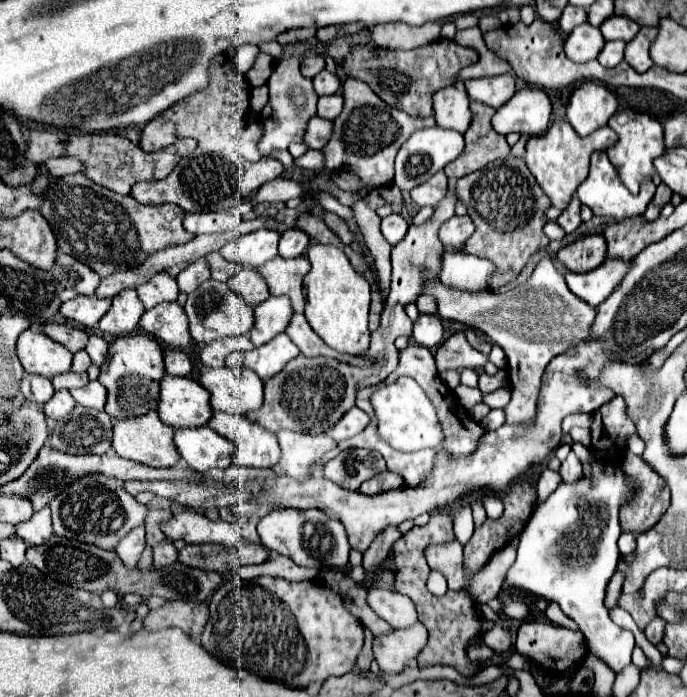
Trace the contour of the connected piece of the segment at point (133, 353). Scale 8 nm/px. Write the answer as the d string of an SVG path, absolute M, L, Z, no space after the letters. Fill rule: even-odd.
M125 335L109 345L109 355L101 363L99 381L107 389L105 411L111 417L135 417L157 409L159 379L165 375L163 349L147 335Z

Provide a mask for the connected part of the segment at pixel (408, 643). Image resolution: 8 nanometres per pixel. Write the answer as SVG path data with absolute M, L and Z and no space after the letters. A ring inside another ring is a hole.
M421 621L405 629L393 629L373 639L375 659L385 673L399 673L407 665L409 659L417 657L417 653L427 643L427 629Z

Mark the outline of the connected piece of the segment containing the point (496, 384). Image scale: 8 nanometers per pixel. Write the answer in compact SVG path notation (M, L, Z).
M498 370L495 375L487 375L487 373L481 373L479 375L479 389L483 395L495 391L503 387L507 381L507 372L505 370Z

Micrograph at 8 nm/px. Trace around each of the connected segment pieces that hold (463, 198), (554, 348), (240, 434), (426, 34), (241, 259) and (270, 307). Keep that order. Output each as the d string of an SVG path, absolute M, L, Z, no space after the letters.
M515 157L489 163L485 169L457 179L455 189L459 201L467 207L477 227L473 237L467 239L461 251L489 259L495 265L495 271L489 277L487 287L491 291L497 291L499 287L507 285L513 277L519 275L519 271L525 267L533 253L549 245L549 239L543 233L543 225L547 223L545 209L551 207L549 197L537 185L523 159Z
M543 257L531 277L507 293L467 293L445 287L443 283L435 283L435 287L427 287L427 291L423 293L437 299L439 317L455 319L475 329L481 329L489 337L489 341L505 351L511 384L511 401L505 407L507 423L523 423L535 417L541 375L547 363L555 355L567 351L567 347L585 341L595 319L595 309L569 291L563 273L555 267L551 257Z
M215 411L207 427L235 443L235 465L263 469L279 461L279 443L275 435L247 417Z
M381 23L373 27L371 35L383 49L417 49L437 41L439 31L439 23L425 23L419 27L407 23Z
M259 229L253 233L241 235L237 241L227 243L225 247L219 249L219 253L237 265L259 267L277 255L277 241L279 241L277 231Z
M287 295L269 297L255 307L255 325L251 329L251 341L255 347L273 339L273 335L283 333L291 319L291 303Z

